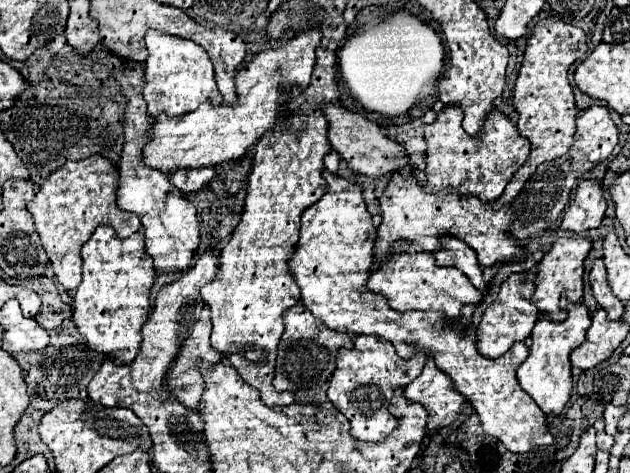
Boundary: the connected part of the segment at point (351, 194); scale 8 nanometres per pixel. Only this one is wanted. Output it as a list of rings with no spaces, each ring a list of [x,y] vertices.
[[[323,173],[329,191],[311,207],[307,207],[301,215],[301,231],[299,231],[299,241],[295,245],[293,257],[289,259],[289,269],[291,275],[295,279],[295,283],[301,287],[301,303],[317,317],[321,319],[327,327],[341,331],[341,333],[363,333],[363,335],[377,335],[381,339],[387,339],[395,345],[397,353],[401,357],[411,357],[415,351],[423,351],[429,357],[435,359],[437,367],[441,371],[445,371],[453,383],[457,385],[459,393],[471,401],[471,405],[475,407],[483,431],[493,435],[495,439],[499,439],[511,453],[525,453],[531,447],[539,447],[539,445],[553,445],[555,439],[547,429],[547,415],[535,405],[535,401],[519,387],[515,371],[517,367],[525,361],[529,349],[525,343],[515,343],[503,357],[499,359],[487,359],[483,355],[477,353],[475,347],[475,333],[459,333],[453,327],[449,327],[451,323],[445,323],[443,313],[437,311],[407,311],[407,313],[397,313],[393,311],[385,297],[375,295],[371,291],[367,291],[365,283],[369,279],[369,271],[373,265],[373,243],[375,243],[375,233],[377,227],[371,221],[371,215],[367,211],[365,199],[363,199],[363,189],[357,183],[349,183],[343,177],[331,175],[331,173]]]

